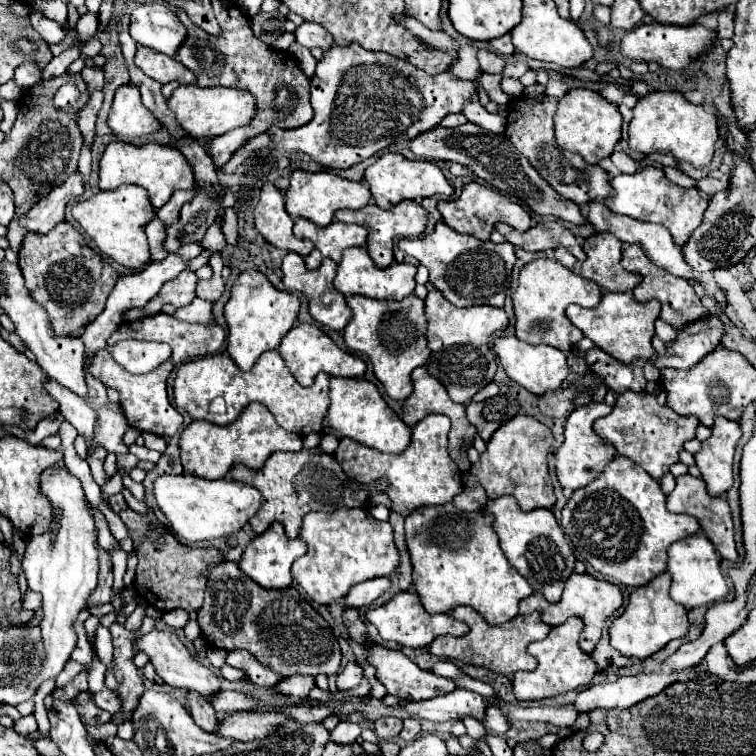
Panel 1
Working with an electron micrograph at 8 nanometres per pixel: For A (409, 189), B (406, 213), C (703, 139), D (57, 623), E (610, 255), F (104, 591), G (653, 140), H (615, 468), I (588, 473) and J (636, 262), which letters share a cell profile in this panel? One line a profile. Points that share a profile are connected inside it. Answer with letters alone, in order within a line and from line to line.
A
B
C G
D
E
F
H
I
J

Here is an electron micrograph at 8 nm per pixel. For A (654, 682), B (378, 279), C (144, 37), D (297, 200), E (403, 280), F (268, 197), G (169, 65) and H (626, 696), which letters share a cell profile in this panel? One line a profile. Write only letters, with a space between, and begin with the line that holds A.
A H
B E
C
D
F
G

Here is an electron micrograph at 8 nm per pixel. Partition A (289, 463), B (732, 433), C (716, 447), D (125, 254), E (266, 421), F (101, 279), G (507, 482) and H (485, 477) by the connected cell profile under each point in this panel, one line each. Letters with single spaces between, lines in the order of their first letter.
A
B C
D
E
F
G H

